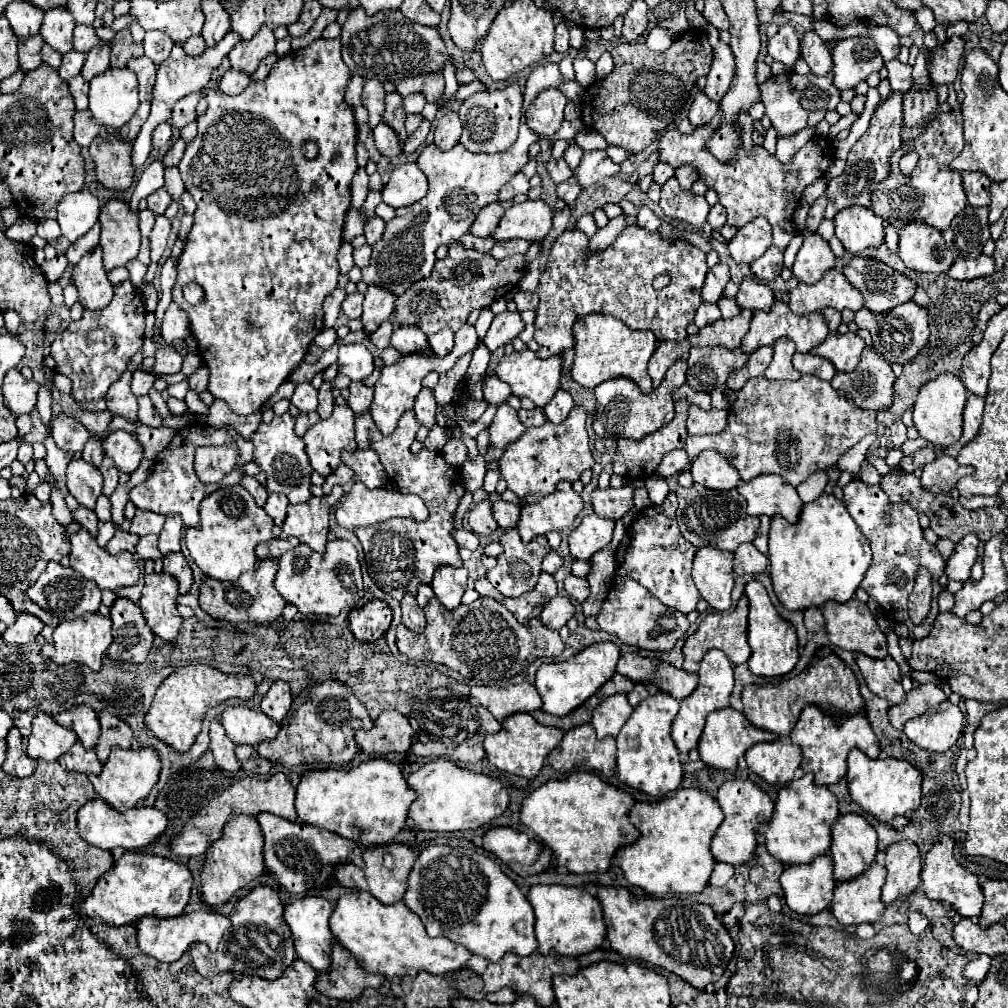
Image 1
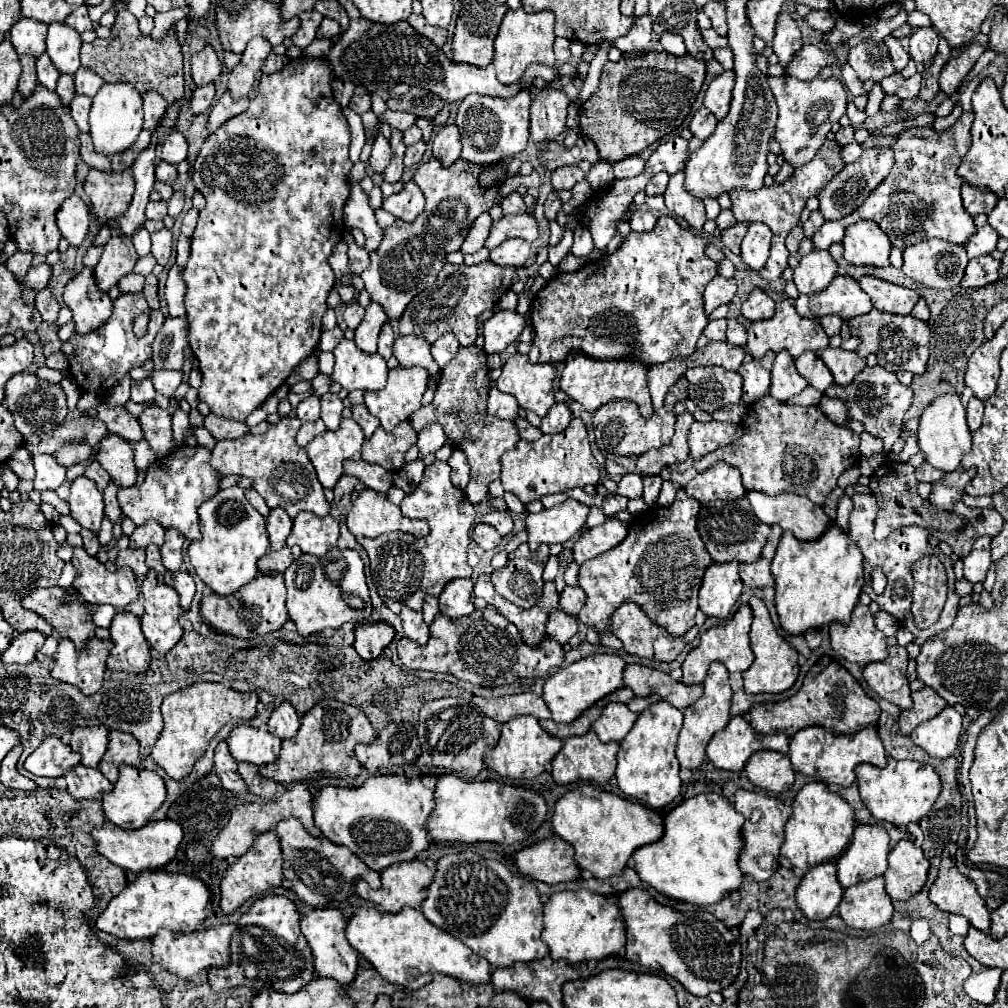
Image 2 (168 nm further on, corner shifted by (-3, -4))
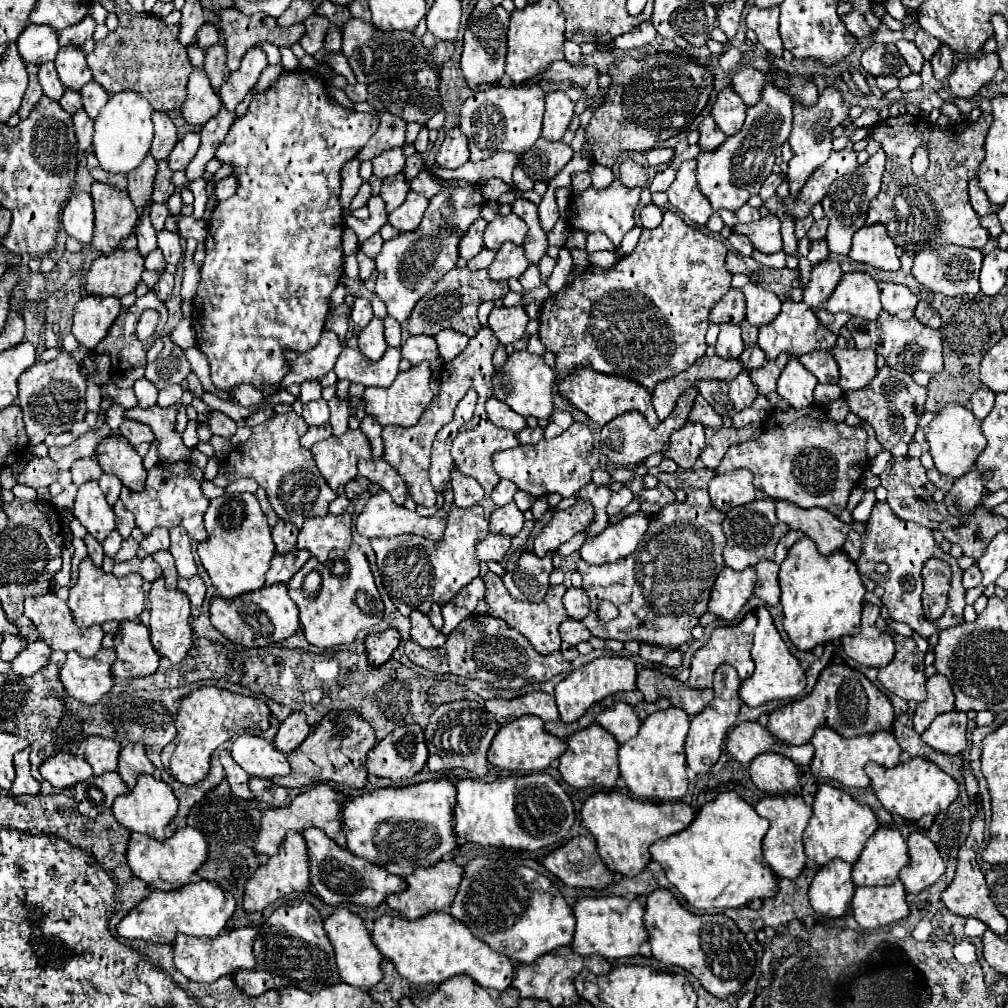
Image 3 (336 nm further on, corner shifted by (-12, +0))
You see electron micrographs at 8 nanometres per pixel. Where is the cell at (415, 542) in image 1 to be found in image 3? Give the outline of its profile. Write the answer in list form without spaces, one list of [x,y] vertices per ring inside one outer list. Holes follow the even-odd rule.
[[[452,506],[446,536],[440,542],[422,540],[420,536],[398,536],[398,538],[372,538],[372,550],[378,558],[380,576],[384,588],[392,598],[400,614],[410,616],[412,610],[430,612],[430,606],[436,602],[440,606],[448,604],[466,584],[470,584],[480,572],[480,560],[476,558],[476,544],[490,534],[488,520],[482,514],[480,506],[460,510]]]

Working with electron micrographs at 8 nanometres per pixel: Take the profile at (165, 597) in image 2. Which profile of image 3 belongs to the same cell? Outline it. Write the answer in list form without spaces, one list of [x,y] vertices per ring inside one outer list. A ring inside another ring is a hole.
[[[158,578],[150,590],[150,638],[152,638],[152,646],[156,648],[156,652],[166,656],[174,664],[184,660],[192,646],[188,596],[180,590],[166,590],[164,578]]]

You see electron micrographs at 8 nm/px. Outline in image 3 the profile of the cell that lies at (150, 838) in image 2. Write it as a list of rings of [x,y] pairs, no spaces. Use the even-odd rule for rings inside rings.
[[[180,828],[174,836],[166,838],[164,842],[144,834],[132,834],[126,858],[136,878],[144,880],[150,888],[170,892],[192,882],[192,876],[202,868],[202,864],[208,858],[208,844],[204,836],[194,828]]]

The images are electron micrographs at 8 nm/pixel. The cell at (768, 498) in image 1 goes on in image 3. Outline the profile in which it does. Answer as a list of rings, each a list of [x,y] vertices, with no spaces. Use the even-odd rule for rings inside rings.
[[[776,500],[778,518],[790,526],[790,530],[800,530],[808,538],[812,538],[820,550],[820,554],[830,556],[832,552],[842,550],[850,526],[840,522],[824,508],[796,508],[784,500]]]

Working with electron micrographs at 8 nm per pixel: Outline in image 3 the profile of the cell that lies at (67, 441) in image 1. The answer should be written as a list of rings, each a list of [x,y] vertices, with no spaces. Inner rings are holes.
[[[84,458],[84,460],[76,460],[72,464],[72,482],[76,486],[84,484],[84,482],[90,482],[90,480],[98,480],[102,476],[102,470],[100,466],[96,464],[96,458]]]

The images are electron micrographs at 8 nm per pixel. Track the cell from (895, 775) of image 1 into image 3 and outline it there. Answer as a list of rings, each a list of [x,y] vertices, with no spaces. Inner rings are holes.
[[[908,758],[906,762],[900,762],[896,768],[882,768],[880,764],[868,762],[864,770],[870,776],[872,790],[876,798],[882,802],[882,806],[890,814],[902,816],[904,820],[918,820],[924,814],[936,816],[958,798],[956,780],[924,758]]]

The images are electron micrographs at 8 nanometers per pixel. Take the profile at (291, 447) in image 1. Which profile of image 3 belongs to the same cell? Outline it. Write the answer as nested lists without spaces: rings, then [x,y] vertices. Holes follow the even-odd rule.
[[[288,412],[282,416],[276,414],[268,422],[254,426],[252,436],[234,452],[230,452],[230,456],[222,462],[214,484],[224,488],[236,478],[254,478],[266,490],[278,518],[288,520],[298,528],[302,528],[304,520],[308,518],[328,514],[328,504],[336,498],[336,492],[318,472],[312,452],[300,446],[300,436],[306,430],[308,426],[304,424],[304,418],[296,412]]]

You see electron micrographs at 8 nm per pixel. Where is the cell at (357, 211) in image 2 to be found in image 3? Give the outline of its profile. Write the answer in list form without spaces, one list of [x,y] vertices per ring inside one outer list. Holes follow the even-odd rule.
[[[374,234],[372,238],[368,238],[362,244],[362,252],[366,252],[366,256],[370,256],[370,258],[376,258],[380,254],[380,250],[382,250],[382,244],[384,244],[382,236],[380,234]]]

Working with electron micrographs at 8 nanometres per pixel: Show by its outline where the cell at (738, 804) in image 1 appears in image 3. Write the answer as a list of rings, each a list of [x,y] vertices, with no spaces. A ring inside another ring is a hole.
[[[768,796],[756,804],[756,812],[770,822],[770,830],[764,836],[764,860],[780,878],[796,880],[806,866],[806,854],[802,834],[812,816],[812,806],[802,796]]]

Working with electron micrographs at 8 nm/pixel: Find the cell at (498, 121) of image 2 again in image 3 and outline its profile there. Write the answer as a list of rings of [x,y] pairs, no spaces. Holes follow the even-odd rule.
[[[540,84],[534,86],[494,86],[474,92],[460,110],[460,130],[468,138],[470,160],[480,162],[490,158],[496,150],[512,152],[520,156],[526,152],[532,142],[540,138],[542,114],[544,114],[544,96]],[[496,136],[496,146],[494,146]]]

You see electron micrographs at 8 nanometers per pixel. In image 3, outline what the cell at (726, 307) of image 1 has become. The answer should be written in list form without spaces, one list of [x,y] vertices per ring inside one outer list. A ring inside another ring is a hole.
[[[758,346],[746,348],[746,352],[742,354],[742,358],[740,358],[740,362],[742,362],[744,370],[748,370],[748,372],[754,370],[754,368],[760,368],[762,364],[766,364],[766,354]],[[742,358],[746,358],[746,360],[742,360]]]

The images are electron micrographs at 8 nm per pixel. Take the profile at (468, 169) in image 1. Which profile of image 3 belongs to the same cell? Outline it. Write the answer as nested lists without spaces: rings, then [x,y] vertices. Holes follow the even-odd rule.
[[[456,180],[448,186],[444,184],[444,188],[430,200],[424,218],[414,232],[400,234],[384,242],[382,252],[376,256],[376,296],[386,304],[388,316],[404,324],[414,304],[456,266],[458,242],[468,226],[480,218],[482,206],[484,196],[480,192],[480,184],[470,184],[466,180]]]

